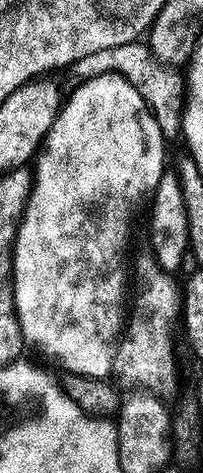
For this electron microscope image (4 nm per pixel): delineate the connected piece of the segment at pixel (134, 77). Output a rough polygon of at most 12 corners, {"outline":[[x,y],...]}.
{"outline":[[141,40],[79,56],[75,80],[121,74],[165,140],[184,131],[184,81]]}

